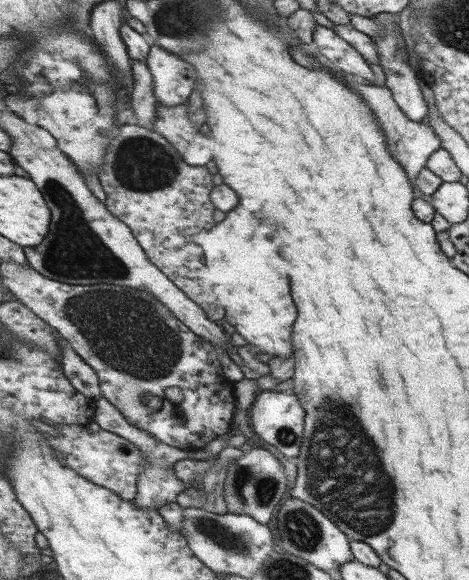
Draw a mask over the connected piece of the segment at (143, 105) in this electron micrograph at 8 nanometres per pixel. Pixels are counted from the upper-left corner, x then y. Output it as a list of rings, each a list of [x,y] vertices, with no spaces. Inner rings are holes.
[[[133,60],[133,72],[135,73],[133,109],[136,111],[138,122],[156,130],[155,123],[160,103],[155,90],[155,75],[149,63],[142,60]]]

